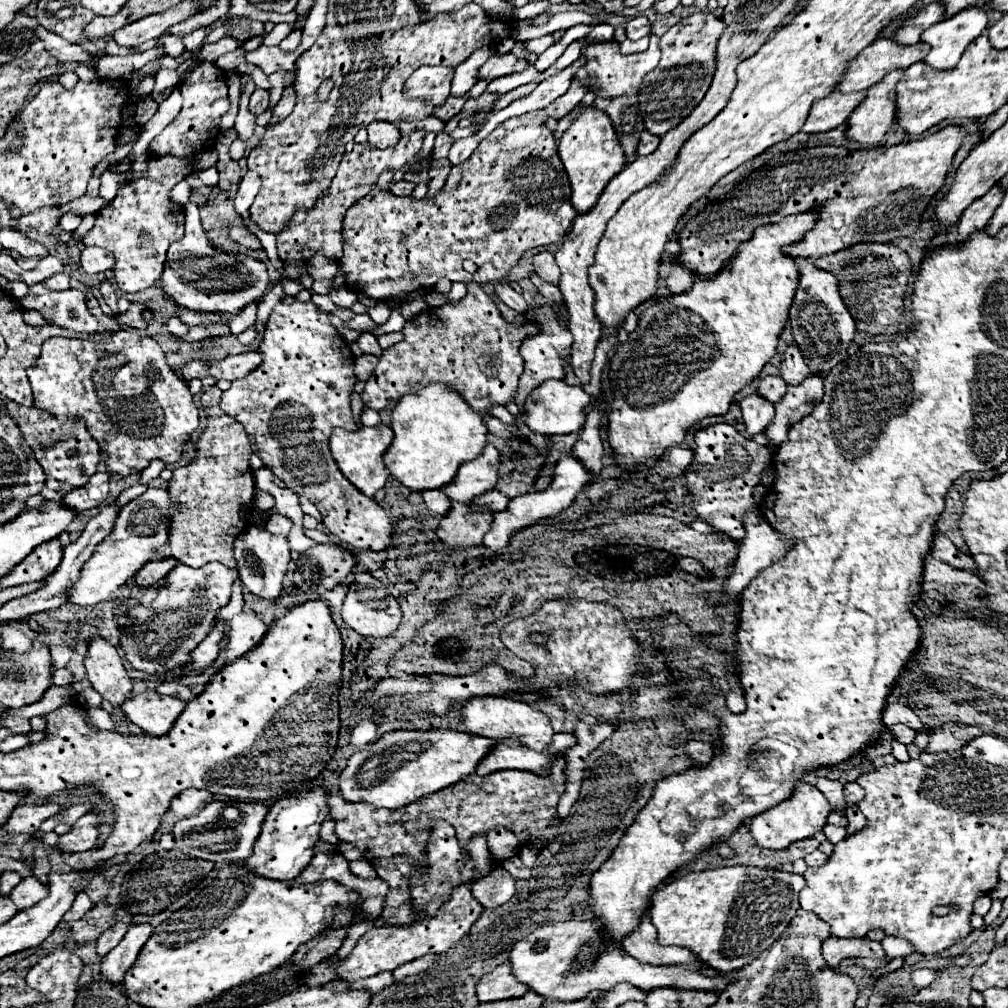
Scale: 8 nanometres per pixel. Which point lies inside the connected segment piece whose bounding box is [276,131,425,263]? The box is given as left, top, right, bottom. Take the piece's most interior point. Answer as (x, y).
(318, 229)

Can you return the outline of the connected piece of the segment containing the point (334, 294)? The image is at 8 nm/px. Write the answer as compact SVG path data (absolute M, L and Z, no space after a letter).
M340 287L340 289L332 289L330 291L330 299L340 305L340 307L352 307L352 303L358 299L354 291L350 291L348 287Z

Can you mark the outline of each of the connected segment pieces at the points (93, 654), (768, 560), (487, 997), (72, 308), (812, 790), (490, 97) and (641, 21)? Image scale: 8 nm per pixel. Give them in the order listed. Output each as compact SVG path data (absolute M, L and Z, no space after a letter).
M94 637L90 641L84 665L88 681L102 695L102 699L110 701L112 705L122 705L126 699L130 699L132 681L118 651L108 641Z
M750 511L744 515L744 529L746 529L746 537L744 541L740 541L738 545L738 559L736 559L736 569L734 573L730 573L728 581L724 581L724 593L722 597L734 597L740 595L744 585L748 585L762 569L766 569L768 565L772 565L776 559L780 559L786 549L790 547L790 541L786 537L780 537L762 517L762 513L758 511Z
M508 963L486 973L476 983L476 997L480 1003L510 999L510 997L522 997L526 991L528 991L528 985L522 985L520 981L514 979Z
M38 283L32 285L28 295L20 299L20 305L38 309L46 323L58 325L62 329L94 333L98 327L98 319L86 309L84 293L76 289L50 291Z
M800 781L790 799L786 799L786 801L778 803L776 807L752 817L752 823L748 825L748 829L760 847L764 847L764 849L786 849L790 843L806 839L806 837L814 837L814 833L822 831L828 813L830 813L830 807L828 807L824 795L814 785Z
M482 93L478 99L470 99L470 101L466 101L464 109L454 117L454 121L462 119L462 117L466 117L466 115L474 113L474 111L478 111L478 113L490 111L490 109L492 109L492 103L496 101L496 97L498 97L498 95L494 95L494 93Z
M638 15L638 17L632 17L628 23L626 23L626 37L632 39L632 41L638 41L642 39L644 35L650 33L650 21L646 15Z

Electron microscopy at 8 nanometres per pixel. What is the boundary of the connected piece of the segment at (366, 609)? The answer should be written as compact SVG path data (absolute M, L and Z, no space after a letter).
M354 573L354 583L350 585L344 605L342 605L342 619L360 635L370 637L388 637L400 623L402 611L394 595L388 593L384 585L380 585L370 573Z

